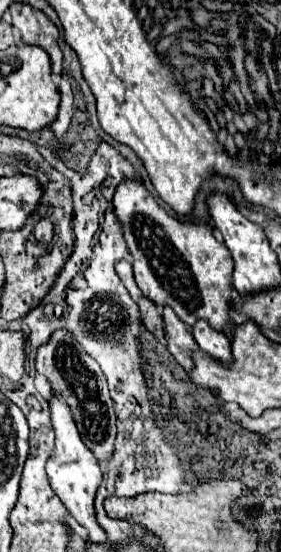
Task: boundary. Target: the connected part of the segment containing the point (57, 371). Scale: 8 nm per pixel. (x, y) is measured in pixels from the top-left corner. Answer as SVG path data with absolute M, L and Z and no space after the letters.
M57 329L51 333L49 341L39 347L35 363L37 363L37 371L49 379L51 389L61 391L61 395L69 403L83 443L93 451L93 455L99 461L107 461L109 455L113 455L111 451L113 451L117 427L115 427L113 399L109 397L107 381L97 361L85 353L85 349L79 345L73 333L65 329Z

